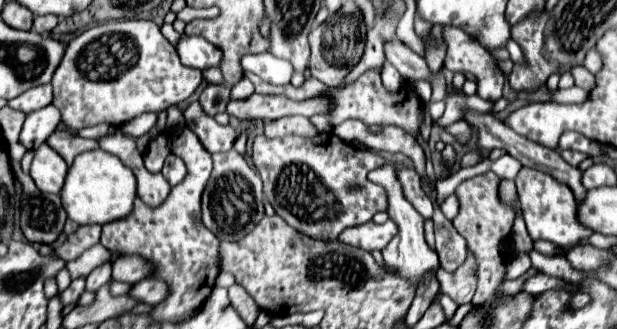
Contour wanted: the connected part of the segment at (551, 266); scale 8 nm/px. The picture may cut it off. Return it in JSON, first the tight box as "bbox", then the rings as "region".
{"bbox":[528,250,586,282],"region":[[[530,250],[528,256],[532,258],[532,264],[538,272],[548,274],[548,276],[556,276],[562,280],[570,280],[570,282],[580,282],[582,278],[586,278],[586,274],[574,270],[565,256],[544,256],[536,250]]]}

